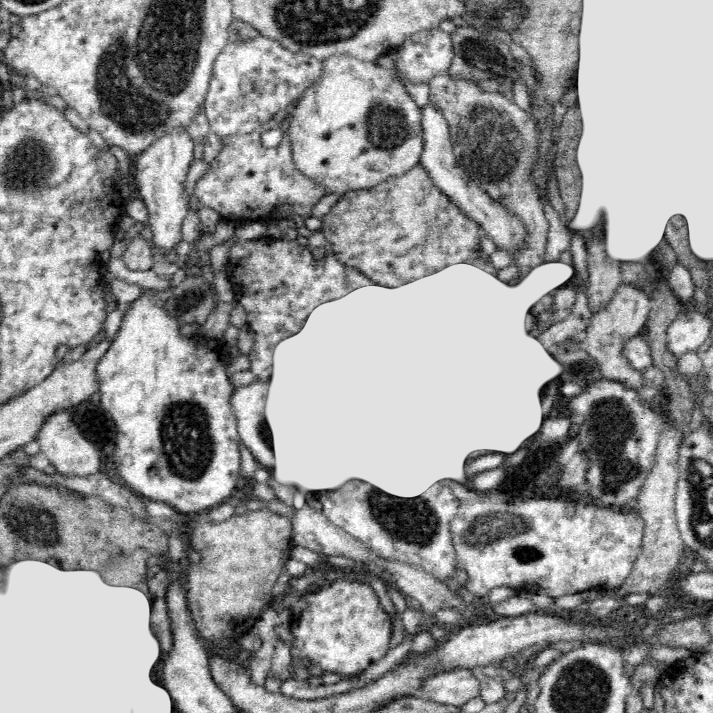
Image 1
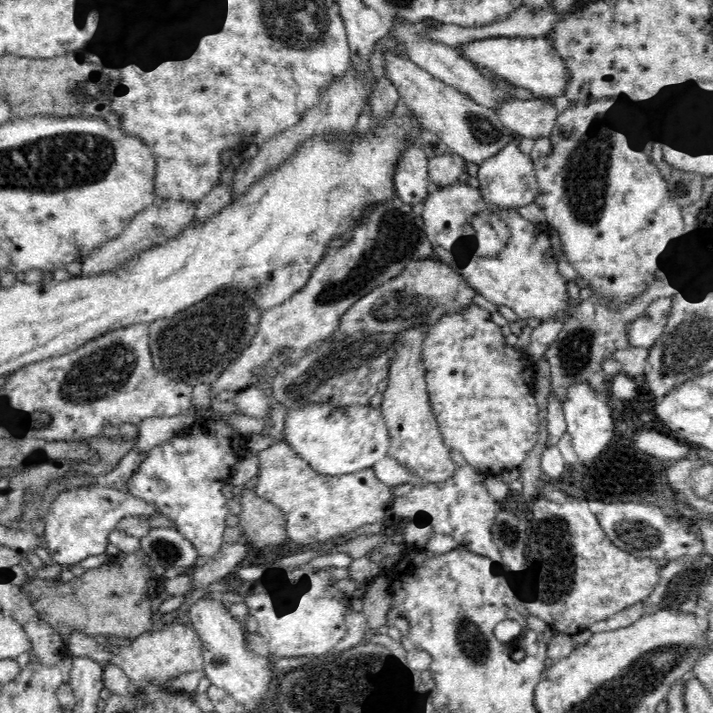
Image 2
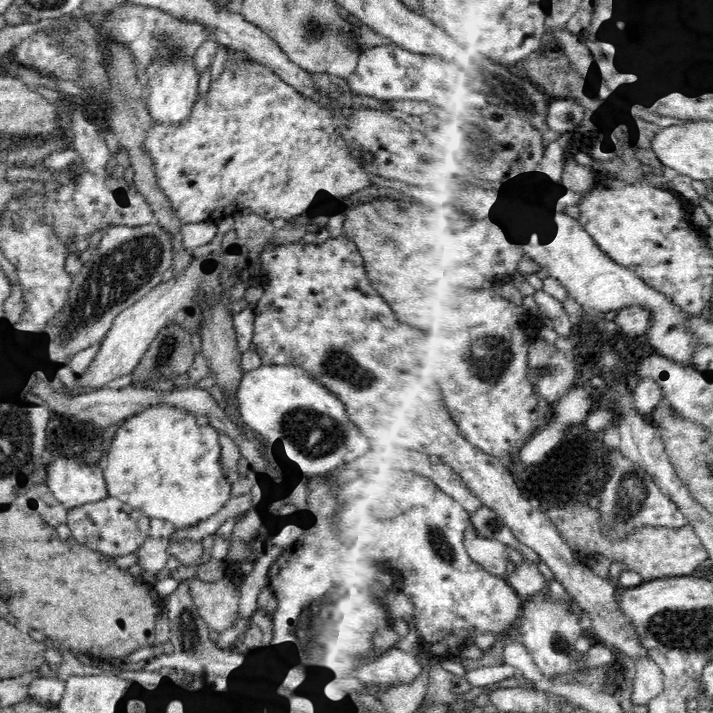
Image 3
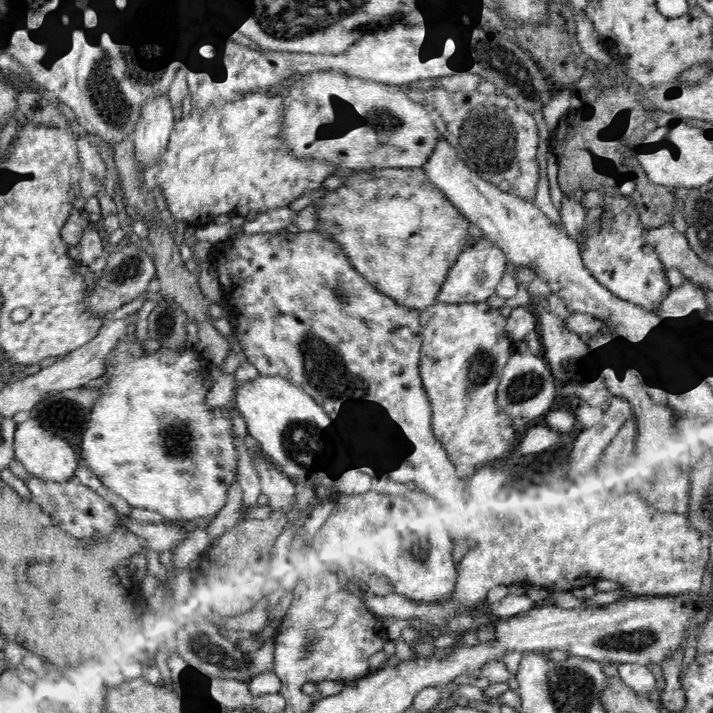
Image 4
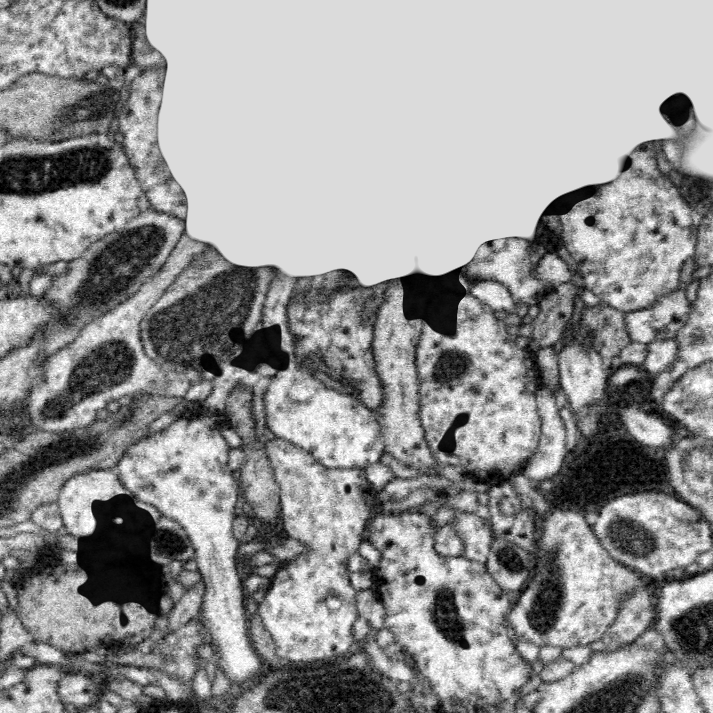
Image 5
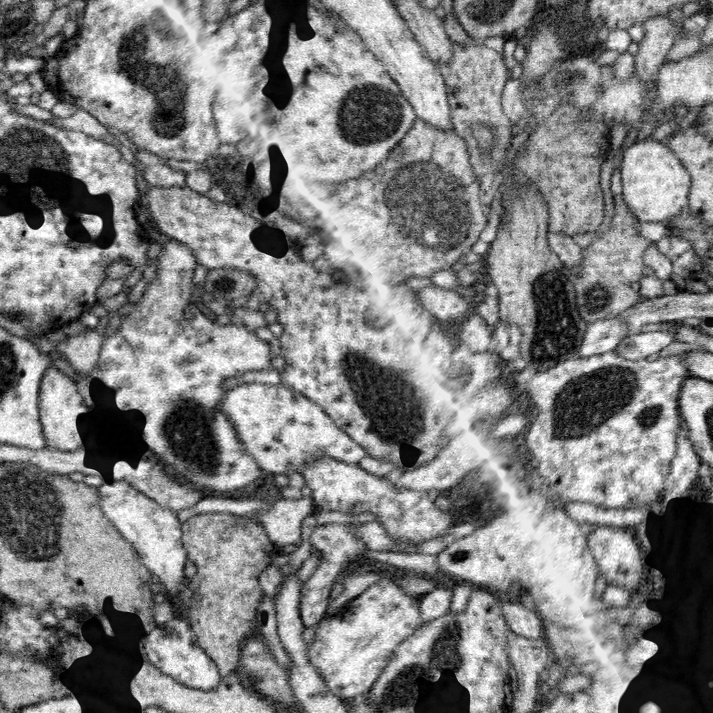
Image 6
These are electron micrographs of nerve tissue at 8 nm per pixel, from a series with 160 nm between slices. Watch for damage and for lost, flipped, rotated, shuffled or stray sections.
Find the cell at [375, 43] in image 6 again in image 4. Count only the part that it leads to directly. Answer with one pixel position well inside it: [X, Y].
[526, 236]

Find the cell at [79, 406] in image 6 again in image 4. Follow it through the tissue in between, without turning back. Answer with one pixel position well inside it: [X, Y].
[47, 457]

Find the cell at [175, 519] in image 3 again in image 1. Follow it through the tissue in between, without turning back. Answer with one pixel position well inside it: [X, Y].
[178, 439]

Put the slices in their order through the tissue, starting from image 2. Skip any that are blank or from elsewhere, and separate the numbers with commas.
2, 5, 3, 4, 1, 6

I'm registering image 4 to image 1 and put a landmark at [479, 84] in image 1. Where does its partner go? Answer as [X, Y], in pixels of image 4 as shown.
[480, 74]

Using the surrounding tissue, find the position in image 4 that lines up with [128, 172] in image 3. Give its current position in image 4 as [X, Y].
[118, 178]

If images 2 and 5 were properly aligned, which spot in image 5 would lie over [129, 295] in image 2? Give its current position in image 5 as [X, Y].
[122, 291]

